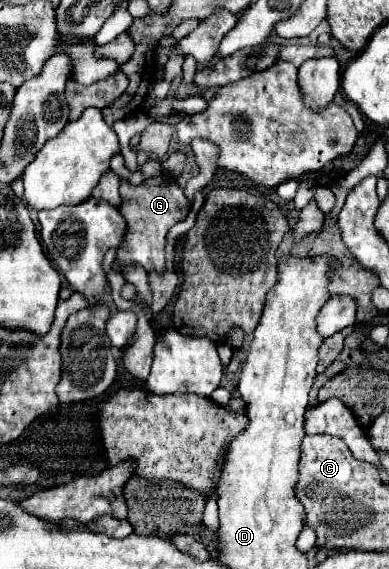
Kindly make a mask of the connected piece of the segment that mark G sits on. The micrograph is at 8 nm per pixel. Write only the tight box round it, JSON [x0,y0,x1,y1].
[112,175,192,275]

